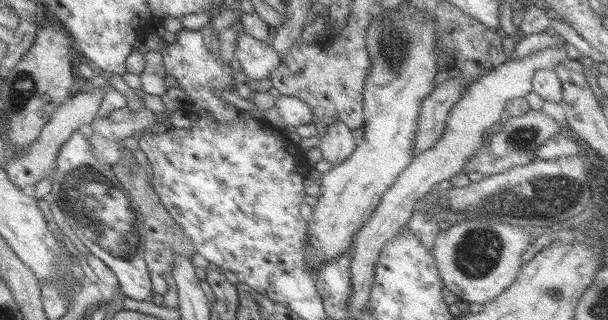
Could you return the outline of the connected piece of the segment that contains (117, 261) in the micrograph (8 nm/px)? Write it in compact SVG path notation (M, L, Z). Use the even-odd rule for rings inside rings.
M76 130L71 136L59 147L55 158L53 173L50 175L50 188L48 199L65 214L66 221L71 226L71 230L81 245L88 250L88 253L101 260L109 271L115 276L117 286L124 296L143 302L150 300L152 288L149 274L143 262L142 252L142 227L141 219L136 213L130 210L130 204L127 194L118 184L111 168L106 164L99 164L90 151L87 139L79 130Z

